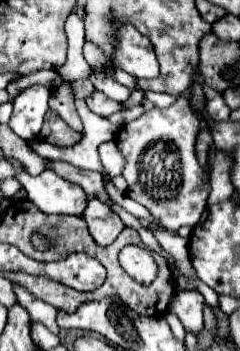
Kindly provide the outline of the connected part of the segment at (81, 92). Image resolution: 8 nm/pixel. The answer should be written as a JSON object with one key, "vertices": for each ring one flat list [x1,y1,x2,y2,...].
{"vertices":[[89,78,76,80,71,85,76,99,86,99,95,89]]}

